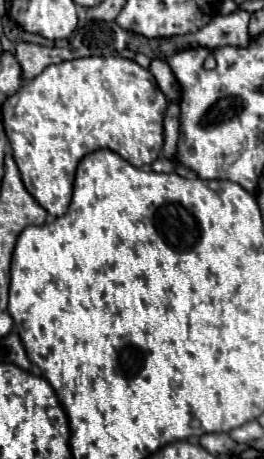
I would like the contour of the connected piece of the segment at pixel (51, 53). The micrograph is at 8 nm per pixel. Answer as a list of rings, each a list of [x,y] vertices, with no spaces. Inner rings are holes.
[[[16,43],[16,59],[22,69],[22,79],[34,79],[50,63],[66,59],[66,49],[40,47],[30,43]]]

